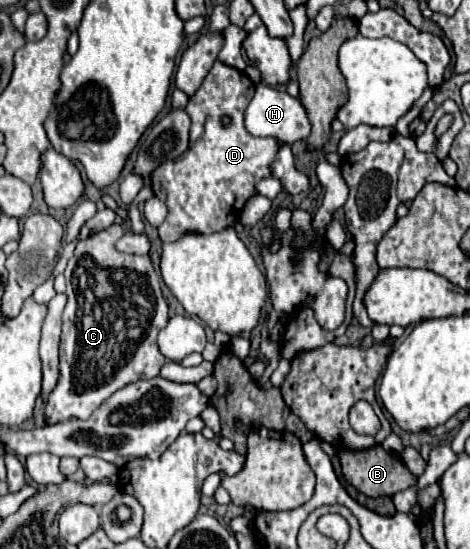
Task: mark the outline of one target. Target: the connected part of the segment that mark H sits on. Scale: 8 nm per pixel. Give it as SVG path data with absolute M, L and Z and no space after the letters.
M263 82L257 84L255 96L253 96L251 104L247 106L245 126L253 136L271 136L281 144L293 144L299 140L307 140L307 136L311 132L311 122L307 118L303 104L297 98L291 98L285 90L271 88Z

